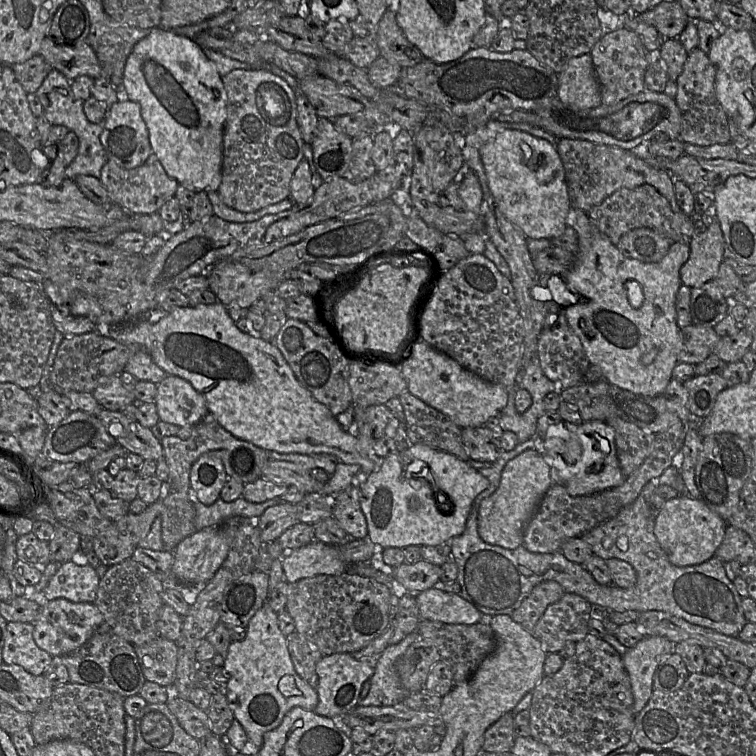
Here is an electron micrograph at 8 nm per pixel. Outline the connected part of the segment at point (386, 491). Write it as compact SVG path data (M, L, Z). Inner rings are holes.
M411 444L406 451L392 453L380 459L379 466L375 471L362 476L360 504L367 521L367 538L378 547L378 555L380 550L388 547L403 549L409 545L435 546L449 543L451 539L464 532L476 496L488 487L488 479L467 462L424 444ZM415 463L419 464L419 469L428 467L432 472L438 486L436 493L431 483L424 477L417 477L419 476L417 473L406 473L406 467ZM412 496L416 496L420 501L420 505L416 509L411 509L408 505Z

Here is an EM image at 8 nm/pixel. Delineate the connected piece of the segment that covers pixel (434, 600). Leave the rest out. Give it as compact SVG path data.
M430 588L420 593L417 593L416 602L422 620L438 621L448 624L471 625L483 621L484 617L491 617L491 616L483 616L481 612L479 612L471 603L463 599L460 595L456 595L453 593L446 593L437 588Z

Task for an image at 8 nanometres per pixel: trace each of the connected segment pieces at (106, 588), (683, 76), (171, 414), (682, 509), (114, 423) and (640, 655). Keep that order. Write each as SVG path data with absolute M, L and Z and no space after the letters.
M132 559L108 568L101 577L94 604L104 616L105 623L120 637L134 646L148 643L159 636L156 622L162 600L163 585L150 569Z
M695 48L688 54L683 71L675 81L677 85L677 93L674 98L681 113L681 131L678 140L681 140L683 143L691 143L699 146L727 144L732 142L732 139L738 135L738 132L734 130L734 122L731 122L717 98L715 90L715 76L715 66L705 52L699 48Z
M168 375L156 385L154 403L160 421L192 427L209 413L203 395L187 380Z
M679 495L668 500L656 513L654 534L669 561L675 566L686 567L701 564L715 556L727 525L727 522L701 499Z
M106 409L99 410L96 417L115 442L127 452L137 454L144 460L157 461L164 458L161 440L137 420L130 419L121 411Z
M646 636L623 655L623 664L633 693L635 715L649 701L654 690L654 672L662 658L674 652L674 646L665 637Z

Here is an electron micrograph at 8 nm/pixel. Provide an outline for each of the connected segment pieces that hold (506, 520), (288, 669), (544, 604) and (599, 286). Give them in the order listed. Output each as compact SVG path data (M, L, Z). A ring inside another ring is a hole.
M536 449L525 450L509 460L502 471L498 489L479 504L478 534L481 539L506 549L521 546L524 530L552 484L551 465Z
M267 603L250 619L243 640L232 641L223 665L227 673L225 694L234 717L243 726L249 741L260 748L264 735L276 729L293 708L314 711L318 704L316 689L295 671L287 636L279 627L278 613Z
M544 581L536 585L511 618L533 635L533 630L546 608L557 602L565 591L556 581Z
M571 207L569 226L574 227L578 233L579 250L575 254L575 263L573 267L564 275L564 278L568 289L579 297L579 302L575 305L564 307L563 313L565 315L566 321L568 322L574 334L580 339L584 352L590 364L598 366L601 369L603 377L606 381L621 389L628 390L636 394L645 395L648 397L655 397L662 394L666 389L667 385L669 384L670 380L673 378L673 369L678 363L679 353L683 349L681 329L677 324L676 297L678 290L682 284L680 279L680 269L687 261L690 253L689 244L687 242L674 242L661 261L655 263L647 263L624 256L617 248L617 246L613 244L608 237L603 235L599 231L597 226L590 220L587 213L582 210L575 210ZM629 281L638 282L643 289L644 302L640 308L633 308L628 301L627 282Z

